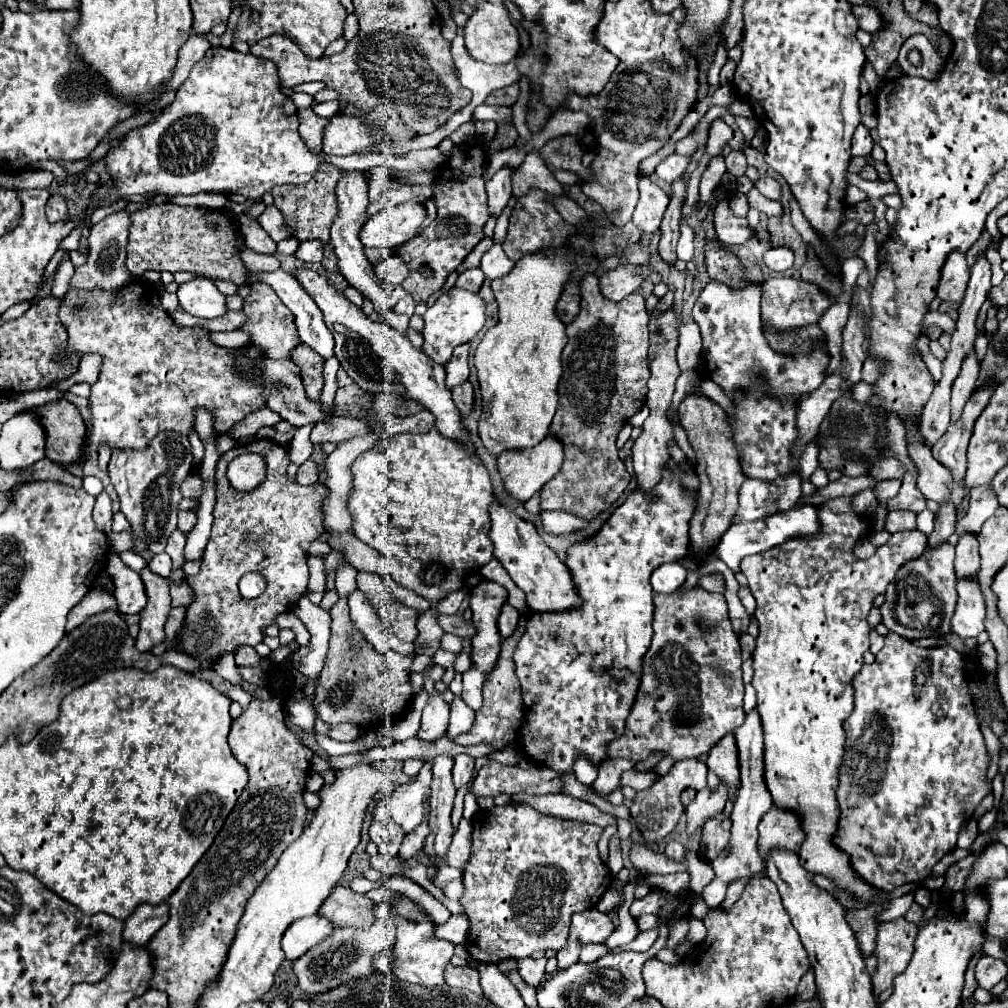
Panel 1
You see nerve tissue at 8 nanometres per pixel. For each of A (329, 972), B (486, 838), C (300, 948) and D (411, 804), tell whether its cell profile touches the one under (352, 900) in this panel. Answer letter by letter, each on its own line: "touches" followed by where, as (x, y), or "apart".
A: touches (361, 926)
B: apart
C: touches (327, 919)
D: apart

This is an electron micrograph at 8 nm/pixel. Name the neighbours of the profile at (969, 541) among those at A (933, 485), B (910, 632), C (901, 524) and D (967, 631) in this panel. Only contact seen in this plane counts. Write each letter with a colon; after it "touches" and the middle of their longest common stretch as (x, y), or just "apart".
A: apart
B: touches (954, 563)
C: apart
D: touches (967, 577)

